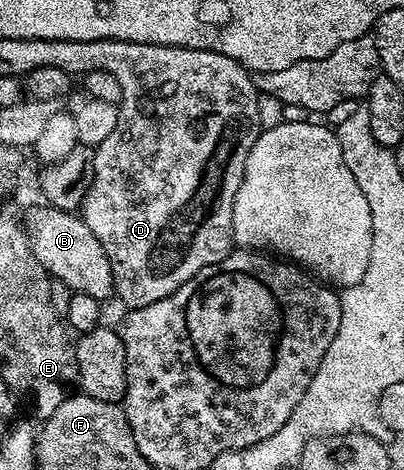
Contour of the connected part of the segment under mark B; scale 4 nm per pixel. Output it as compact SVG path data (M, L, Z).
M43 205L32 208L24 215L24 226L30 237L30 248L51 279L64 281L71 291L88 293L88 297L96 297L100 301L106 301L109 295L115 294L114 274L108 253L104 253L104 245L96 241L96 233L88 229L81 214Z

